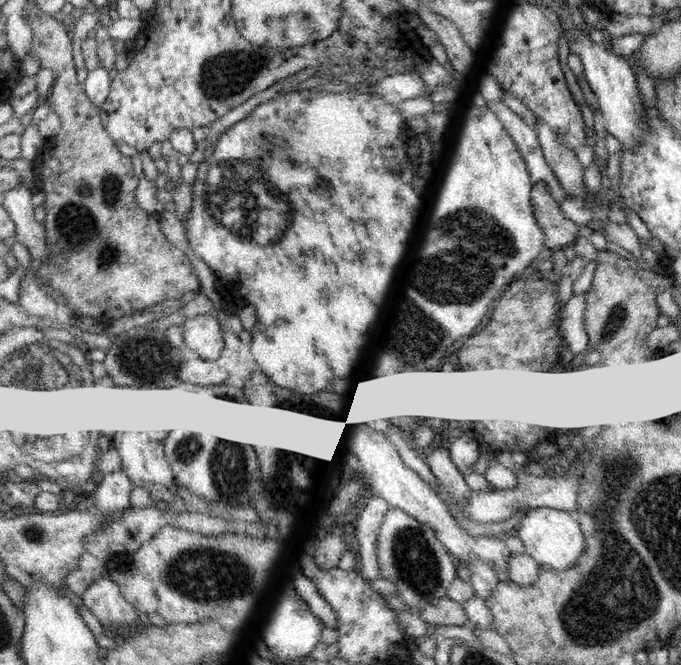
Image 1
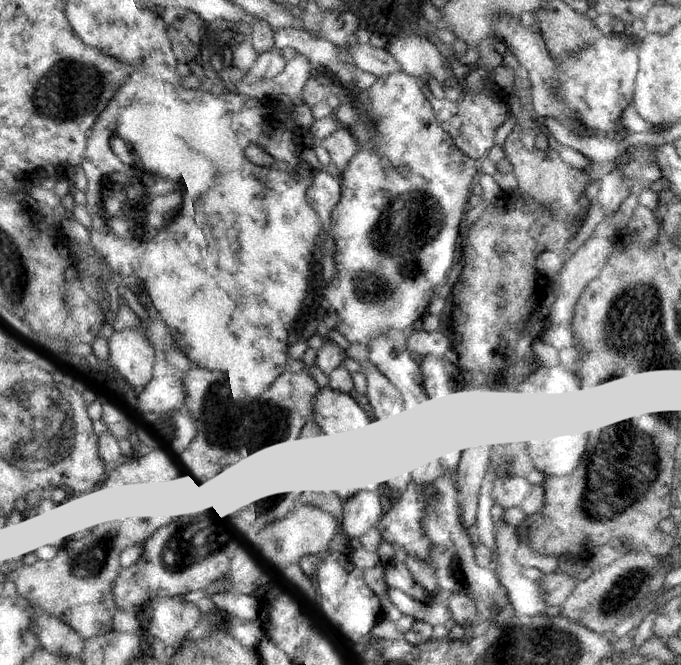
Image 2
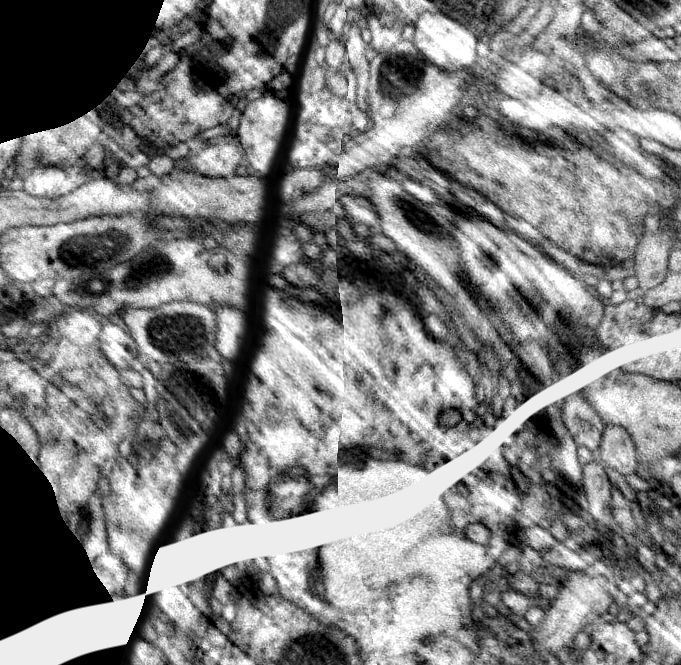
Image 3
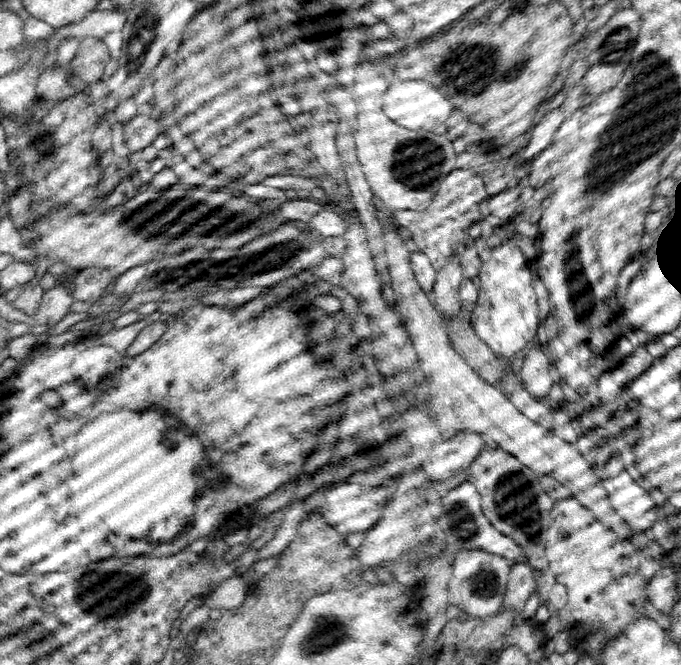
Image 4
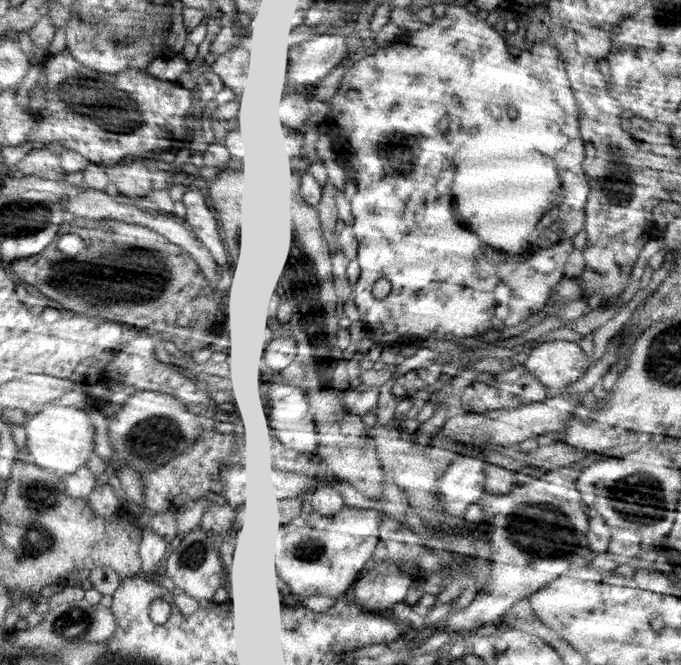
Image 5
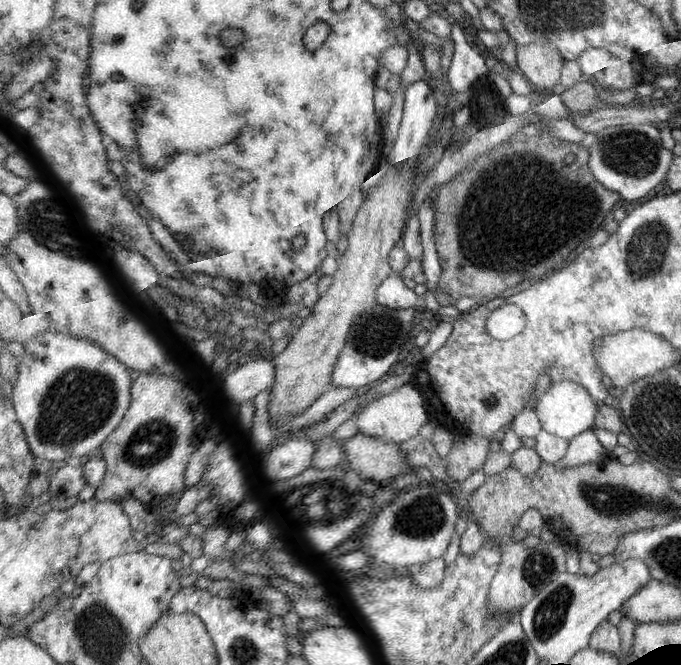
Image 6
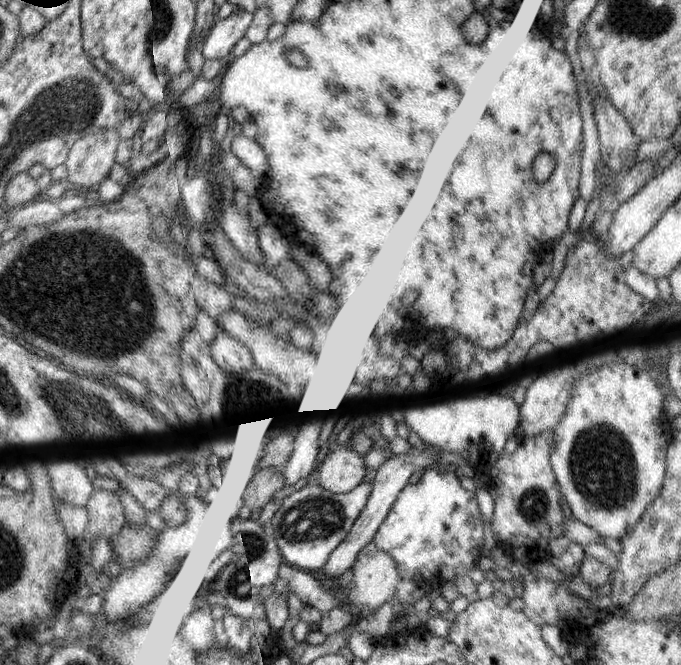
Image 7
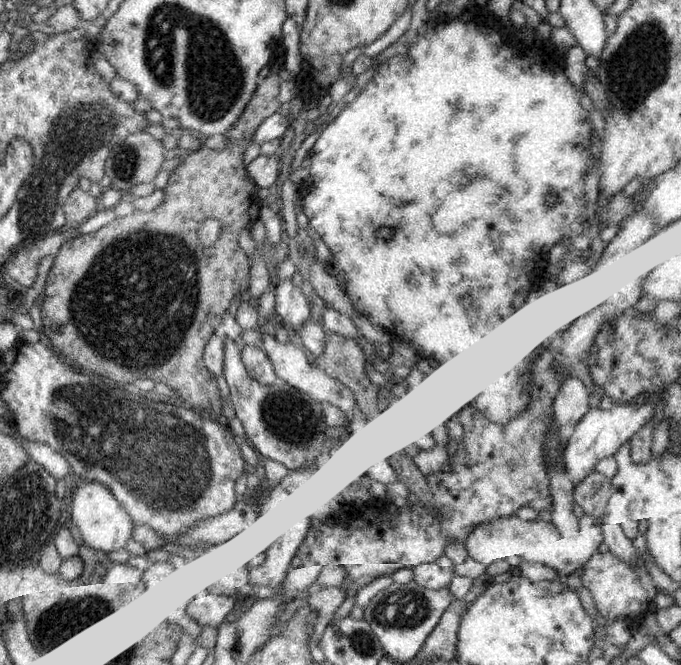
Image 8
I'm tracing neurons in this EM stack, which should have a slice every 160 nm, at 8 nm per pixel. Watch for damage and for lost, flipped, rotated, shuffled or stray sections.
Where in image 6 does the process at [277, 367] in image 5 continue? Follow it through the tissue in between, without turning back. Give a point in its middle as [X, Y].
[393, 294]

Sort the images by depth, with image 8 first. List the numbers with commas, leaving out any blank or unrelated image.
8, 7, 6, 5, 4, 3, 2, 1

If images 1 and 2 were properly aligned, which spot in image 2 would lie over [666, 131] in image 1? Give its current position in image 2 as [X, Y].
[544, 29]

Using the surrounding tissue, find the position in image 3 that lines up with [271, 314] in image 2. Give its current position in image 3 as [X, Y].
[336, 353]

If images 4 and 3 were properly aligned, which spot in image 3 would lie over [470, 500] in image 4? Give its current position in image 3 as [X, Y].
[179, 312]

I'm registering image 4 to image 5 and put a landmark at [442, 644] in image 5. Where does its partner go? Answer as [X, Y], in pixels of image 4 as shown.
[606, 425]

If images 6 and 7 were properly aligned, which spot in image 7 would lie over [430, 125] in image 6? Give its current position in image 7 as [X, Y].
[207, 184]

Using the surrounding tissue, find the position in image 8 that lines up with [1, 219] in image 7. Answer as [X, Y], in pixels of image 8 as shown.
[64, 236]

